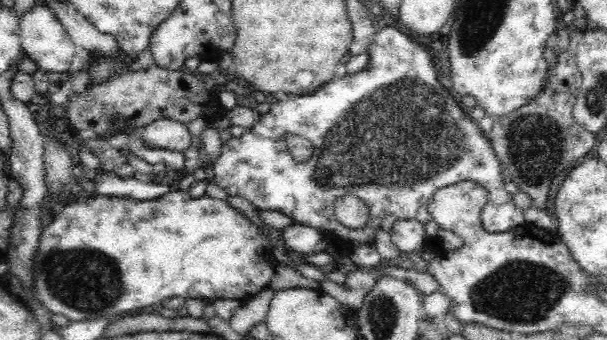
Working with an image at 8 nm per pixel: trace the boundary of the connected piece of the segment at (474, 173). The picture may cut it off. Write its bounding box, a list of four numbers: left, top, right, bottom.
[210,19,525,256]

